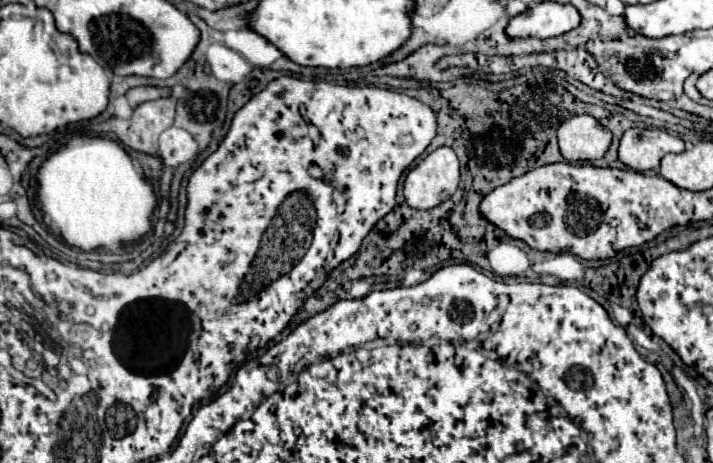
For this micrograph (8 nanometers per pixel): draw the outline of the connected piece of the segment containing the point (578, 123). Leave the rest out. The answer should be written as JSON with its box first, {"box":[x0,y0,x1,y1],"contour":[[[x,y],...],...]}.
{"box":[558,115,612,161],"contour":[[[574,115],[558,129],[560,153],[566,161],[594,161],[604,157],[612,141],[612,133],[592,115]]]}

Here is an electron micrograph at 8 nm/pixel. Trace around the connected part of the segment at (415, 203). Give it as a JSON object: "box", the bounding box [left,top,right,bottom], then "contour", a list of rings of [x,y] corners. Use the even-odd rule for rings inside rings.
{"box":[404,147,460,209],"contour":[[[438,147],[408,171],[404,181],[406,203],[414,209],[432,209],[450,199],[460,183],[460,163],[450,147]]]}

